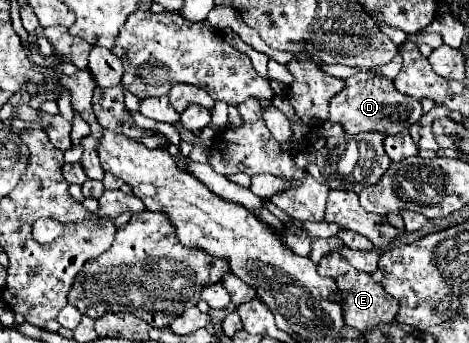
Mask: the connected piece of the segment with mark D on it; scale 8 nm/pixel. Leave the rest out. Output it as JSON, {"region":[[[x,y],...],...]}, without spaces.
{"region":[[[357,74],[351,82],[347,82],[345,90],[331,98],[329,112],[333,122],[341,122],[347,134],[359,132],[381,132],[381,134],[397,134],[411,124],[419,122],[423,116],[423,108],[417,100],[401,94],[393,82],[379,74]]]}

